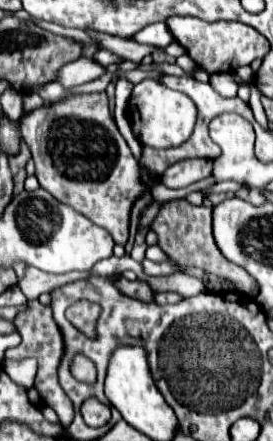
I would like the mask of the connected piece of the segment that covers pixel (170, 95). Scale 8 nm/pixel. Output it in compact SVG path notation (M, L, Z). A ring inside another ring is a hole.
M155 77L155 79L143 79L139 85L133 87L129 107L127 107L127 119L131 123L135 137L143 145L167 149L167 147L181 145L183 139L191 135L197 119L197 109L185 93L165 87L161 79Z

